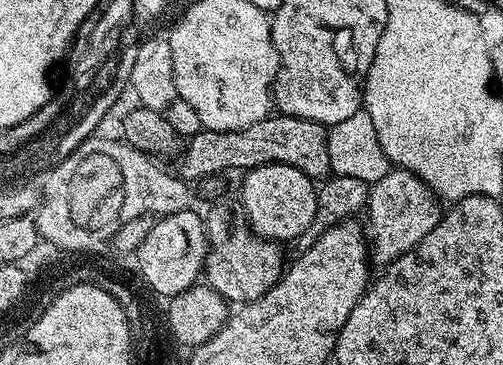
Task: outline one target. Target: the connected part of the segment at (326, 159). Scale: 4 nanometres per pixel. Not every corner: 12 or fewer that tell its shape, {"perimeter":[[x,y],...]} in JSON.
{"perimeter":[[276,112],[241,130],[202,128],[174,170],[208,178],[277,162],[332,174],[321,122]]}

